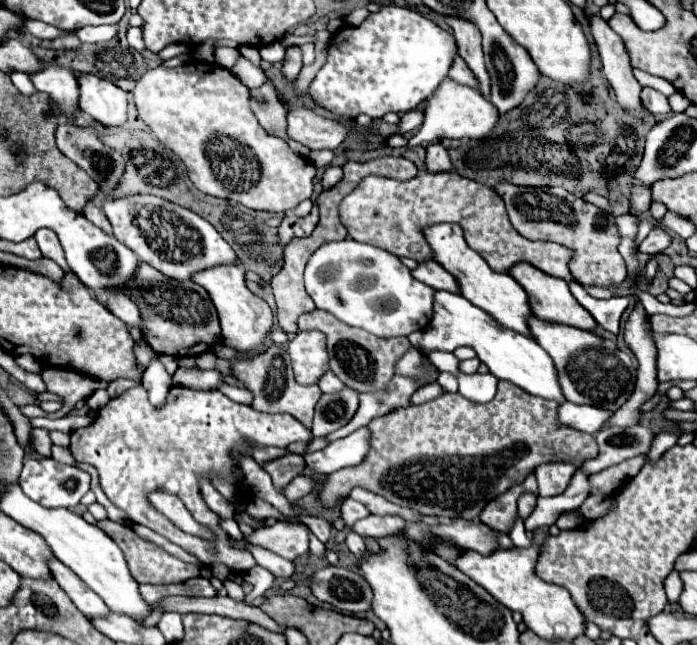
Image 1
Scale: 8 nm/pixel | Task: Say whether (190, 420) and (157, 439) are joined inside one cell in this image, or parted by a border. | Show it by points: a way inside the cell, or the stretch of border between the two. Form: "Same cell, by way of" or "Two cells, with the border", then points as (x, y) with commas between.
Same cell, by way of (185, 434)

